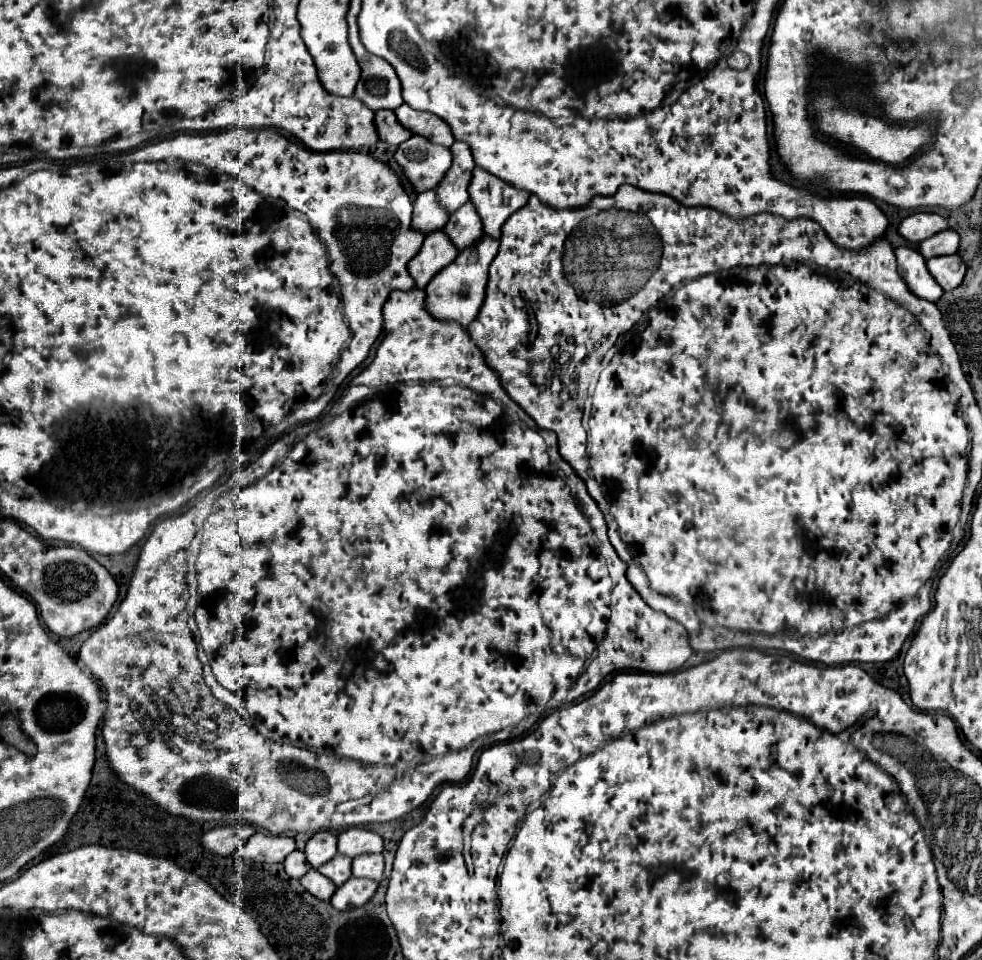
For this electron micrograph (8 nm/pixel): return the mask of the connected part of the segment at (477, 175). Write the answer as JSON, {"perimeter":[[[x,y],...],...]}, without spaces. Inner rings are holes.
{"perimeter":[[[475,168],[473,172],[469,196],[483,220],[483,230],[497,238],[501,238],[501,226],[505,220],[529,200],[529,192],[507,184],[483,168]]]}

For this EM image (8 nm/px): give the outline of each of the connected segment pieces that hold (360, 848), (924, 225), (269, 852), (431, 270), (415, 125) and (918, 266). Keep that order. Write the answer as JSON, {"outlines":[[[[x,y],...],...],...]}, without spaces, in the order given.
{"outlines":[[[[347,828],[337,836],[337,846],[339,846],[339,854],[355,858],[359,854],[367,854],[367,852],[383,852],[383,838],[371,830],[365,828]]],[[[915,212],[899,224],[899,234],[911,244],[919,244],[919,242],[927,240],[929,236],[933,236],[941,230],[947,230],[947,228],[949,228],[949,224],[943,216],[939,216],[935,212]]],[[[265,832],[253,834],[247,844],[237,850],[237,858],[241,860],[257,860],[257,862],[283,862],[295,850],[295,840],[291,836],[273,836]]],[[[443,230],[429,232],[419,254],[409,262],[409,272],[415,278],[415,284],[419,288],[425,288],[433,274],[445,268],[445,264],[453,262],[453,256],[457,256],[457,252],[459,250]]],[[[403,104],[395,110],[399,122],[413,130],[413,134],[421,134],[425,138],[429,138],[435,144],[441,146],[451,146],[455,142],[451,128],[435,114],[429,112],[421,112],[421,110],[413,110],[409,104]]],[[[899,246],[899,248],[895,248],[895,256],[897,256],[899,272],[901,272],[903,280],[907,282],[907,286],[915,292],[915,296],[929,300],[929,302],[937,302],[941,298],[943,290],[935,282],[935,278],[929,274],[921,252],[913,246]]]]}

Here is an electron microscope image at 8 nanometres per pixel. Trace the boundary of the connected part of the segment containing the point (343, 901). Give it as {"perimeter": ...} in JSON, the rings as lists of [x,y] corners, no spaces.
{"perimeter":[[[351,878],[347,880],[345,884],[341,884],[333,898],[331,898],[331,904],[337,908],[337,910],[351,910],[351,908],[357,908],[357,906],[363,906],[377,890],[377,882],[375,880],[369,880],[369,878]]]}

